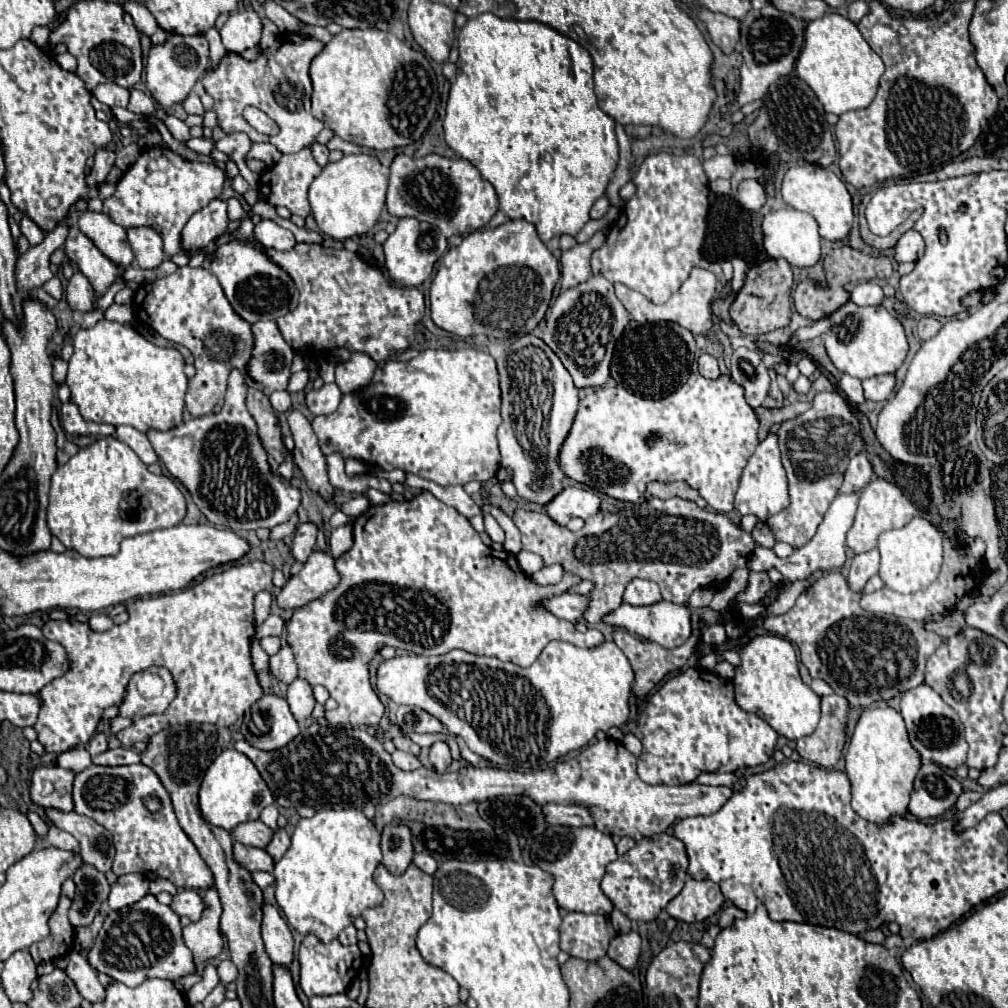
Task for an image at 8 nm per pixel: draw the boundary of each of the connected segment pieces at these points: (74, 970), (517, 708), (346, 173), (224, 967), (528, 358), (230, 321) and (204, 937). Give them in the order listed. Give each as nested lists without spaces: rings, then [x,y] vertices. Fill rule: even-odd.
[[[78,951],[70,953],[70,963],[66,967],[66,973],[76,983],[80,995],[90,1003],[102,1003],[106,999],[106,989],[100,985],[96,971]]]
[[[550,641],[540,657],[526,669],[504,663],[496,657],[478,657],[454,649],[440,657],[400,655],[378,667],[378,689],[398,705],[420,707],[434,715],[452,735],[462,737],[480,757],[506,771],[542,771],[558,757],[582,749],[598,731],[620,727],[628,721],[628,699],[634,683],[634,671],[628,657],[614,641],[582,649],[566,641]]]
[[[344,155],[340,161],[330,163],[310,185],[310,207],[318,229],[338,241],[366,235],[374,229],[384,203],[386,203],[388,177],[382,173],[382,165],[376,157]]]
[[[222,961],[222,963],[218,965],[218,975],[220,975],[220,981],[222,981],[224,985],[228,985],[228,983],[236,981],[238,969],[236,969],[236,965],[234,965],[232,961]]]
[[[524,335],[518,337],[512,345],[506,347],[504,355],[496,359],[498,363],[498,373],[500,373],[500,387],[502,387],[502,425],[498,429],[498,445],[500,445],[500,455],[502,455],[502,467],[510,471],[512,483],[516,485],[516,491],[522,499],[538,503],[538,505],[548,505],[562,489],[564,489],[564,471],[560,469],[560,449],[572,429],[576,411],[578,411],[578,389],[572,383],[570,373],[564,369],[556,353],[538,337],[534,335]],[[520,441],[530,441],[530,449],[522,447]]]
[[[182,267],[164,279],[140,285],[134,293],[132,305],[140,321],[170,343],[182,345],[194,355],[196,375],[190,379],[186,391],[188,413],[192,417],[202,417],[210,415],[216,405],[224,405],[228,375],[232,369],[246,375],[254,349],[254,335],[252,325],[238,317],[230,307],[218,279],[202,267]]]
[[[212,887],[212,889],[200,891],[200,895],[206,905],[202,917],[182,929],[184,943],[186,943],[186,947],[192,949],[194,963],[198,965],[198,969],[204,967],[204,961],[214,959],[222,951],[222,933],[218,929],[222,905],[220,905],[218,893]]]

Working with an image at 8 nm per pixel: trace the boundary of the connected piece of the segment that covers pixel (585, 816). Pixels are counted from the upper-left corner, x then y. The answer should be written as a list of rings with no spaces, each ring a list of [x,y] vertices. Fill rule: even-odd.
[[[548,803],[542,809],[546,809],[546,821],[550,825],[568,825],[568,827],[592,827],[594,825],[592,813],[582,805]]]

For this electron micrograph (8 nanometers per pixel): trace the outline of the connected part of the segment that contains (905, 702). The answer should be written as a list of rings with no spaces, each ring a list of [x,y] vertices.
[[[926,683],[902,693],[900,713],[906,721],[910,743],[924,761],[932,761],[936,765],[950,767],[950,769],[958,769],[966,761],[968,745],[964,741],[964,727],[958,719],[958,713],[950,705],[946,705],[942,697]]]

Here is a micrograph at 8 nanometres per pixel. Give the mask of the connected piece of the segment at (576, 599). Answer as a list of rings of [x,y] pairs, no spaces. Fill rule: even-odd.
[[[564,593],[564,595],[552,597],[550,601],[546,601],[546,609],[550,609],[560,619],[566,619],[570,623],[576,623],[578,619],[582,619],[584,611],[588,609],[588,603],[590,603],[590,597],[588,595]]]

